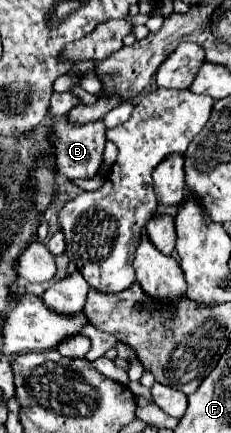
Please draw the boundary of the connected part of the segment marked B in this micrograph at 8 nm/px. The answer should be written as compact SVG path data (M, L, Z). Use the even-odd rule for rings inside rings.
M54 93L50 101L50 111L54 113L56 121L52 123L52 133L54 133L54 155L56 155L56 169L60 175L68 177L70 181L76 179L92 179L100 165L102 165L102 153L104 153L104 143L106 143L106 127L102 121L86 123L86 125L72 125L66 123L66 113L78 105L78 99L72 93Z

